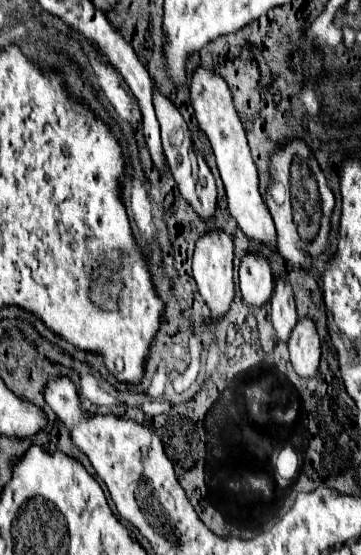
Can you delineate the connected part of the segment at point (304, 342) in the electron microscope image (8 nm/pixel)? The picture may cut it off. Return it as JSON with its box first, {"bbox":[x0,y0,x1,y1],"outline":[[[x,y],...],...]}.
{"bbox":[289,318,321,378],"outline":[[[299,318],[289,336],[289,356],[295,372],[303,378],[311,378],[319,370],[321,344],[311,318]]]}

